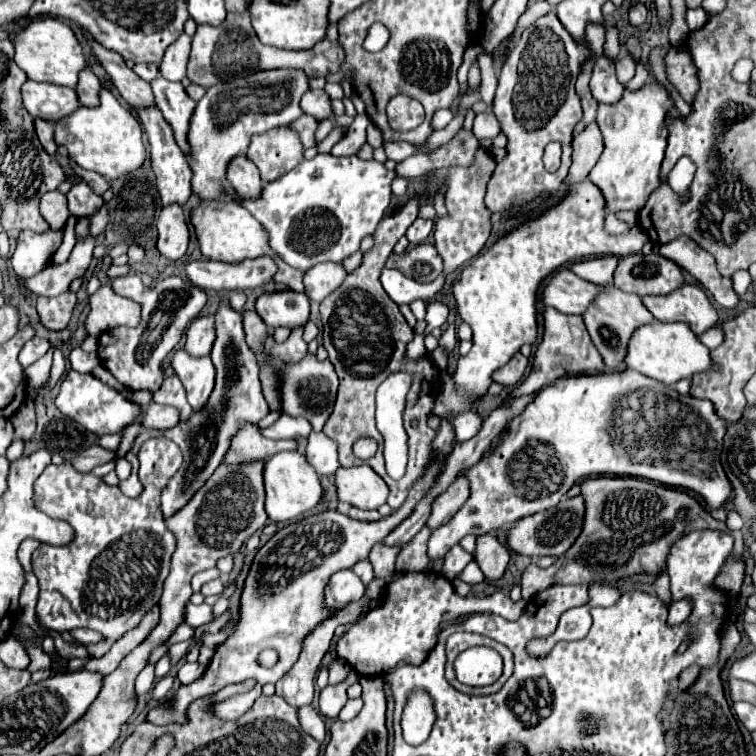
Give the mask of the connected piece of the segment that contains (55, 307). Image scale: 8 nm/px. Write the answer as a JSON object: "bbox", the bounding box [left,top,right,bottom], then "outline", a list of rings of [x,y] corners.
{"bbox":[37,293,75,331],"outline":[[[63,293],[57,297],[39,297],[37,299],[37,313],[45,329],[61,331],[67,327],[71,313],[75,307],[75,293]]]}

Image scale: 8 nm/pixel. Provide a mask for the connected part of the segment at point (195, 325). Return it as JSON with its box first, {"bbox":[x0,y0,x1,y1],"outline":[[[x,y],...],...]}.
{"bbox":[185,315,215,357],"outline":[[[201,315],[185,331],[185,351],[201,357],[209,355],[215,341],[215,319],[213,315]]]}

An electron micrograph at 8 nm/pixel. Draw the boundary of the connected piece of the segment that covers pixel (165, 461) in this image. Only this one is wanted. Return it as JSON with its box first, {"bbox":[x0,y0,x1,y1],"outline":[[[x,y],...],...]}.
{"bbox":[33,437,183,641],"outline":[[[155,437],[141,445],[138,453],[138,476],[143,485],[143,493],[137,499],[125,497],[119,487],[109,487],[103,479],[87,473],[79,473],[73,465],[47,465],[33,485],[35,507],[53,519],[65,519],[75,529],[75,539],[65,547],[41,545],[33,553],[33,573],[39,579],[39,603],[37,617],[39,623],[51,631],[63,633],[75,627],[87,627],[99,631],[105,639],[117,641],[129,629],[137,627],[143,613],[159,603],[163,581],[169,575],[169,561],[175,551],[175,535],[165,527],[161,515],[161,489],[175,475],[183,463],[182,453],[167,437]]]}

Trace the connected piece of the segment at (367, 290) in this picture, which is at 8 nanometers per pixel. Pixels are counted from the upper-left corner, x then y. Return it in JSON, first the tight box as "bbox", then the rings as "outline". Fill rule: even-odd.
{"bbox":[321,191,439,509],"outline":[[[425,191],[415,193],[407,201],[407,205],[399,207],[395,213],[387,215],[379,223],[379,227],[373,235],[375,247],[369,253],[365,253],[361,267],[357,271],[349,273],[347,279],[343,281],[343,287],[339,287],[339,291],[333,291],[321,303],[323,341],[325,341],[323,345],[329,353],[329,361],[333,363],[333,367],[339,375],[339,381],[341,381],[339,383],[339,395],[335,401],[335,409],[333,409],[331,417],[327,419],[323,433],[339,443],[339,463],[343,467],[355,467],[355,465],[367,463],[373,471],[377,471],[383,477],[383,481],[391,489],[387,503],[393,509],[399,509],[405,503],[407,491],[411,489],[413,483],[417,483],[425,475],[427,463],[433,463],[435,459],[439,459],[439,453],[435,453],[435,449],[431,447],[431,439],[435,439],[435,431],[427,425],[427,417],[431,415],[431,407],[435,403],[433,397],[439,391],[439,371],[429,357],[419,357],[415,361],[407,359],[405,351],[407,351],[407,343],[413,341],[413,329],[409,327],[409,323],[401,315],[399,307],[387,297],[387,293],[383,291],[381,283],[379,283],[381,269],[385,267],[385,261],[391,255],[393,245],[405,235],[409,225],[419,215],[421,195],[425,195]],[[399,369],[413,375],[413,387],[407,395],[407,409],[405,409],[405,431],[407,431],[408,437],[406,473],[403,479],[393,481],[387,475],[385,463],[383,463],[383,437],[375,427],[375,391],[377,391],[379,383],[389,377],[389,373],[399,371]],[[411,421],[417,421],[419,427],[413,429]],[[357,437],[371,437],[379,445],[377,453],[373,457],[369,457],[367,461],[357,459],[353,453],[353,443],[357,441]]]}

